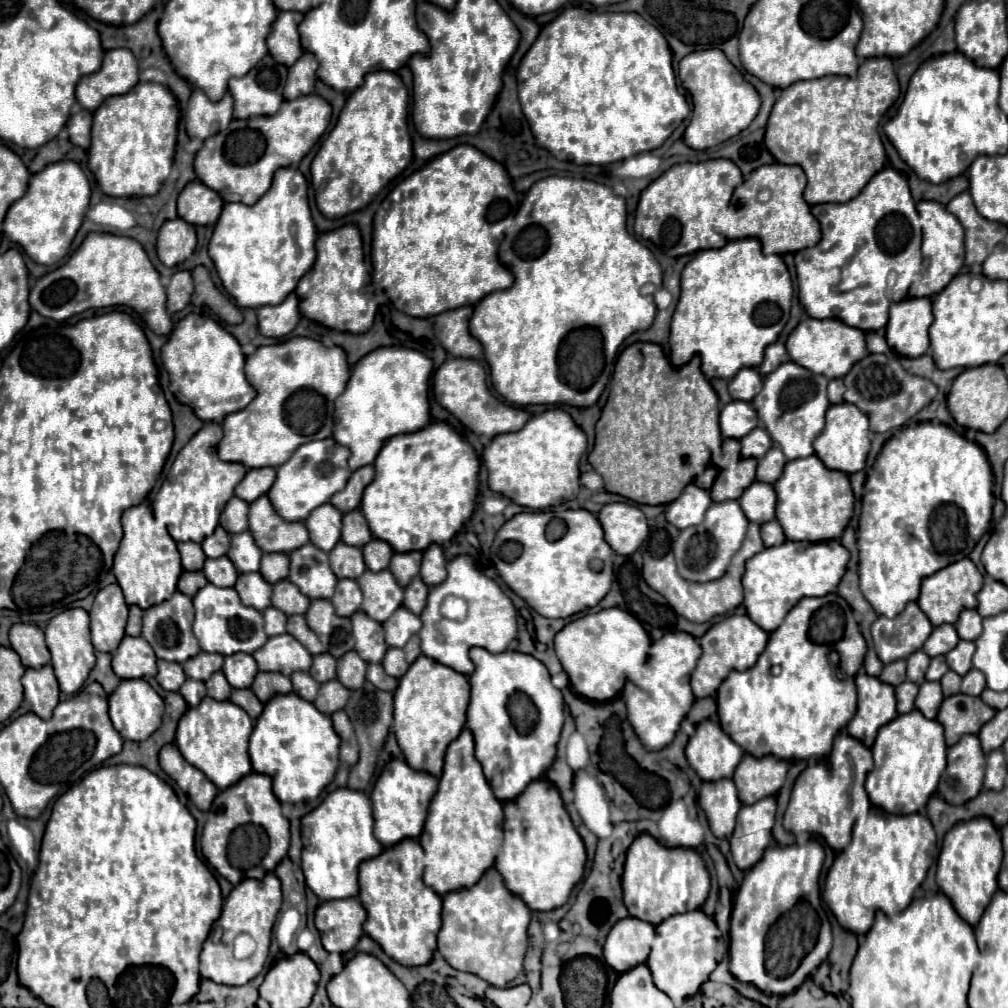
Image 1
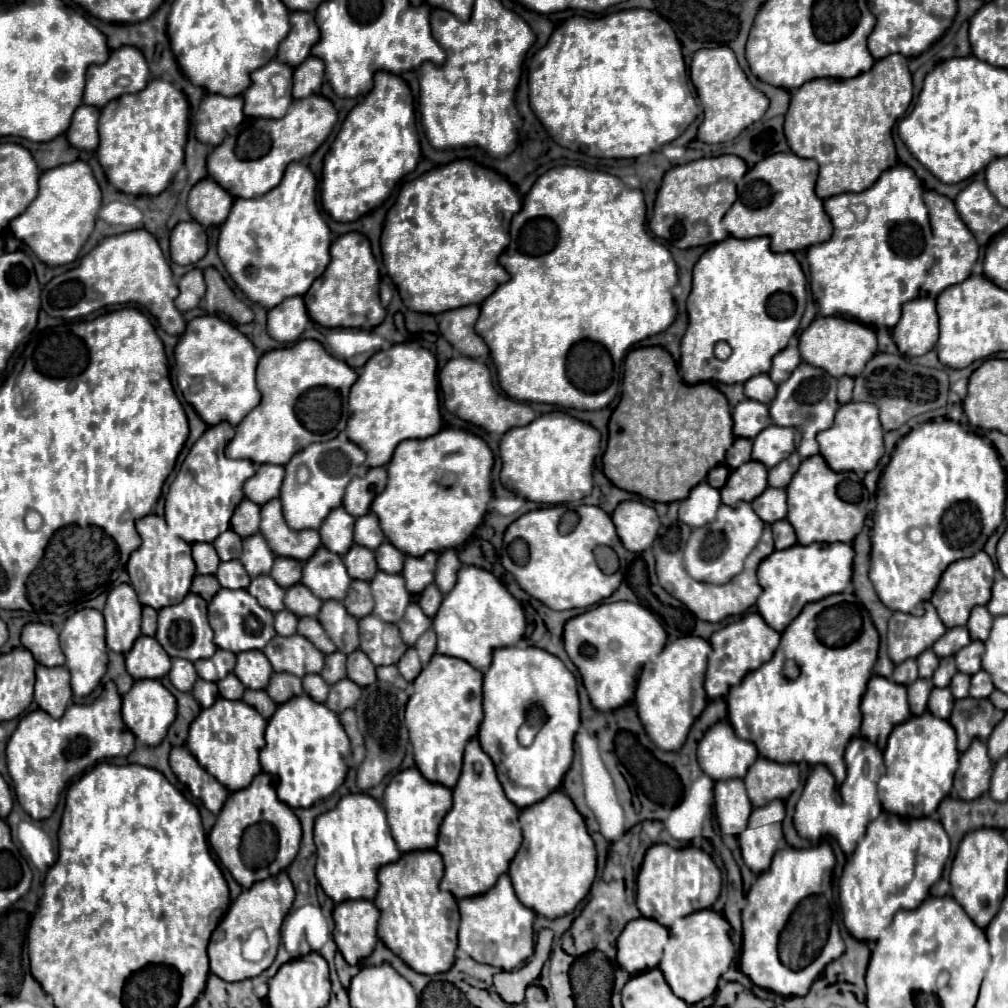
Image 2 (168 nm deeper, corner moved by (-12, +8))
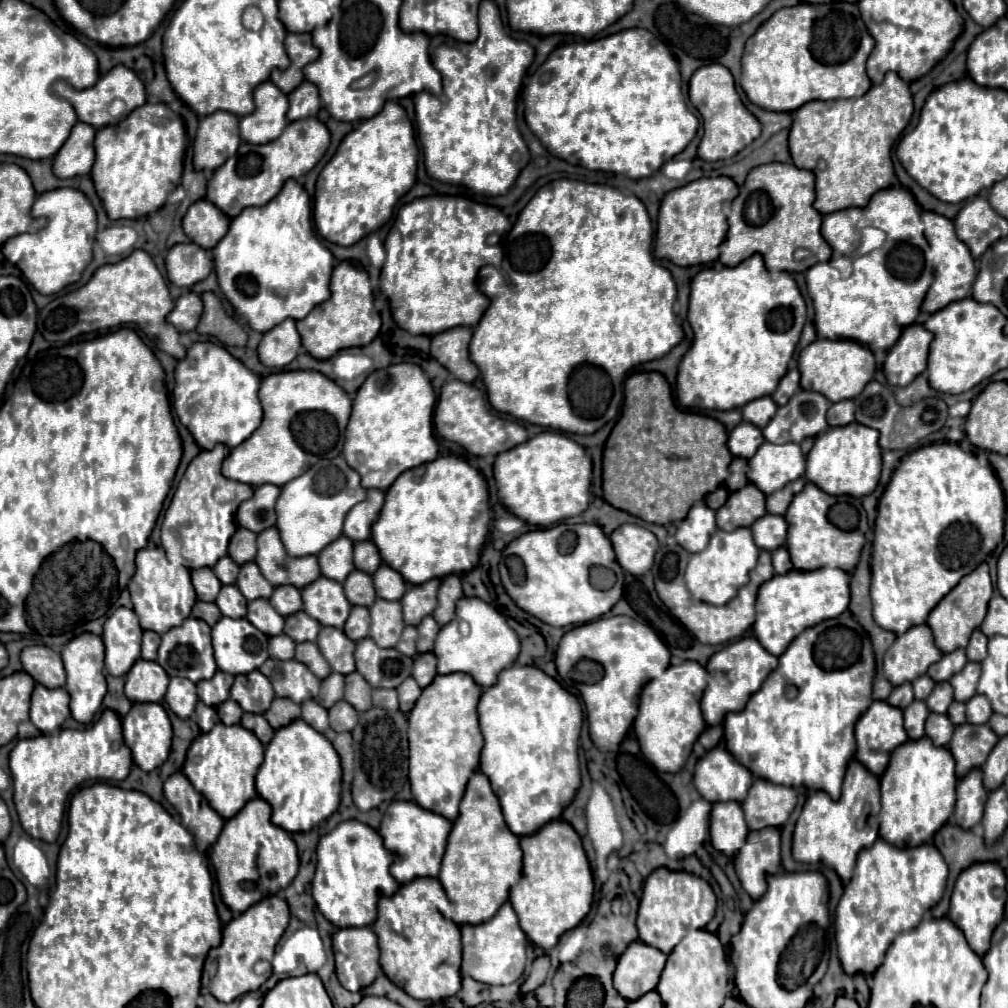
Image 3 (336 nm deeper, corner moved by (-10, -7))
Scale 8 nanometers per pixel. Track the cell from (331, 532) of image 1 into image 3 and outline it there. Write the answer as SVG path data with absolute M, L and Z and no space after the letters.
M341 535L339 539L335 539L335 543L329 543L317 555L317 559L319 559L321 573L325 577L343 583L345 577L355 569L353 567L353 541Z

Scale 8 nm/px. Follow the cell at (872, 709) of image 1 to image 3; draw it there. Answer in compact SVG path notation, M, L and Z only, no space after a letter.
M873 701L871 707L861 715L859 723L855 725L855 737L857 737L855 757L871 773L881 775L889 763L891 751L907 741L907 733L903 729L903 711L899 711L899 707L891 707L887 701Z

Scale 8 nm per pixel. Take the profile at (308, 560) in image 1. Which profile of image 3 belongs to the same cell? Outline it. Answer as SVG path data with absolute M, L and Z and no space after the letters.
M319 577L301 591L303 597L303 611L317 619L321 625L331 625L343 629L351 603L347 603L347 597L343 595L343 585L335 583L333 579Z

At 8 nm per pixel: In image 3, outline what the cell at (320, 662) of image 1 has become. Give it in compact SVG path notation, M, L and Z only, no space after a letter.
M331 673L327 679L321 681L321 693L317 703L323 705L325 709L329 709L331 705L335 705L339 699L343 699L343 675L339 673Z

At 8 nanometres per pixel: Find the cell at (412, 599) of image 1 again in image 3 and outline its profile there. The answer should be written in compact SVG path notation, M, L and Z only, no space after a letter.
M427 615L427 619L423 619L423 623L419 623L419 641L417 641L417 651L425 653L425 651L433 651L433 643L435 637L439 633L439 625L433 619L433 615Z

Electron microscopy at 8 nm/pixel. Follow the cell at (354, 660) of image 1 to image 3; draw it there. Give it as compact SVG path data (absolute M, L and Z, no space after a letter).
M357 671L345 677L345 701L357 711L367 711L371 707L371 691L371 685Z

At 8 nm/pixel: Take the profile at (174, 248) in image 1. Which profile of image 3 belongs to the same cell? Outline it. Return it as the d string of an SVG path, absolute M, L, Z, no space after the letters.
M179 243L173 245L165 257L167 277L177 287L191 287L197 281L205 279L213 269L211 259L203 247L195 243Z

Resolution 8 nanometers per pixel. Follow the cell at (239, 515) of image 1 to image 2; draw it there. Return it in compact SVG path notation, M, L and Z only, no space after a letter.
M243 500L237 506L237 512L233 514L231 520L231 530L237 532L241 538L253 536L259 532L259 506L253 504L251 500Z

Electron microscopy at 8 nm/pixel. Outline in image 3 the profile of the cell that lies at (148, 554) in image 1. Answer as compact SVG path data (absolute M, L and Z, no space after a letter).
M145 547L137 555L137 571L131 577L127 589L131 593L133 601L133 611L137 613L141 627L155 631L155 633L165 633L171 627L177 627L191 615L191 607L195 605L195 589L191 585L189 569L183 565L173 565L165 557L165 551L161 547Z

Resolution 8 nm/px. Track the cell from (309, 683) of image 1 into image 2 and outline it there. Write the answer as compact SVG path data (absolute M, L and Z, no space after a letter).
M309 674L303 678L303 690L305 694L309 694L313 700L317 702L325 702L327 694L329 694L329 686L325 684L325 680L321 680L319 674Z

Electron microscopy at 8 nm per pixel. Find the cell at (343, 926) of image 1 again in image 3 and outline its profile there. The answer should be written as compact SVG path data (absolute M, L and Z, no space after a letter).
M345 927L333 933L333 951L339 983L359 991L375 981L379 971L377 935L371 927Z

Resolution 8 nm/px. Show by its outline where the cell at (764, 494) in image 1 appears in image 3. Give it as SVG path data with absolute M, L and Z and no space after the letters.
M763 515L759 517L753 525L751 531L755 535L755 543L759 549L765 551L773 551L781 545L785 545L785 537L787 537L787 523L781 515Z

